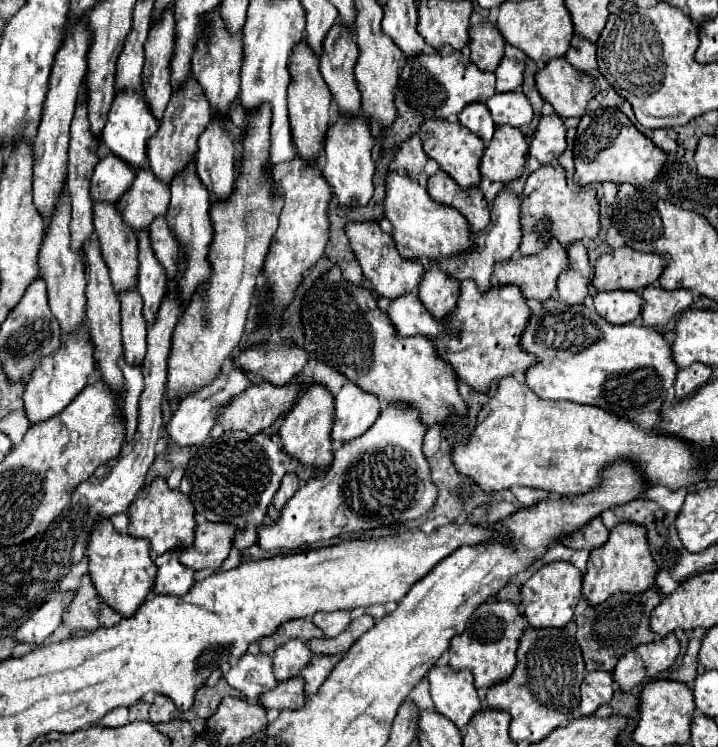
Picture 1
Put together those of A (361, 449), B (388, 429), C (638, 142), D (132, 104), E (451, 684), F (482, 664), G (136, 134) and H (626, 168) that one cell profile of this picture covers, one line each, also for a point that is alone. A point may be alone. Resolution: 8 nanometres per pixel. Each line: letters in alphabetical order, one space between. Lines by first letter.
A B
C H
D G
E
F

